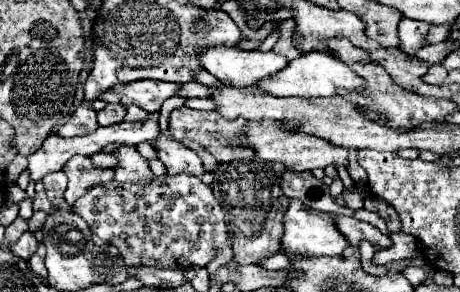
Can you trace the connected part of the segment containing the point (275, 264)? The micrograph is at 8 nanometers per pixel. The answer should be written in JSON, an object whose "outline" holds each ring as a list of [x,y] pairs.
{"outline":[[[276,253],[276,255],[270,255],[268,259],[260,259],[260,267],[264,269],[272,269],[272,271],[278,271],[282,267],[288,265],[288,257],[284,257],[282,253]]]}

